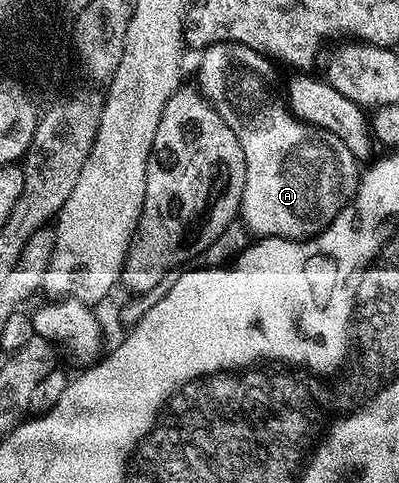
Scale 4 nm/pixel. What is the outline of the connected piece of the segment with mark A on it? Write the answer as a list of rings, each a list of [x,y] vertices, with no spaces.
[[[214,42],[212,46],[202,47],[200,54],[203,55],[199,58],[198,87],[217,112],[224,118],[229,128],[233,130],[234,135],[237,136],[237,140],[240,141],[241,149],[245,156],[245,184],[241,209],[241,222],[243,220],[244,223],[242,222],[242,225],[246,227],[252,235],[258,236],[259,238],[298,238],[302,240],[319,233],[320,230],[323,230],[324,227],[343,210],[349,200],[349,195],[353,190],[353,183],[357,178],[357,169],[355,170],[355,166],[357,166],[356,158],[349,152],[349,148],[345,148],[345,144],[336,134],[327,134],[323,130],[316,130],[314,126],[309,126],[307,123],[299,121],[280,99],[279,103],[278,100],[267,91],[267,86],[259,79],[258,72],[255,71],[253,67],[247,66],[249,51],[243,43]]]

